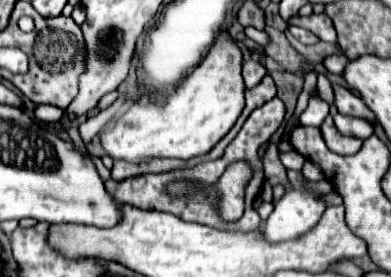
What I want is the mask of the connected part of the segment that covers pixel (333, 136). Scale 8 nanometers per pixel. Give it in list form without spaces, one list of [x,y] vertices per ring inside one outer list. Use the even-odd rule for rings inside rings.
[[[326,116],[326,120],[322,122],[320,126],[324,138],[326,138],[326,144],[330,150],[334,150],[336,154],[356,154],[362,146],[362,140],[360,138],[354,138],[354,136],[342,136],[336,126],[334,126],[334,120],[332,116]]]

